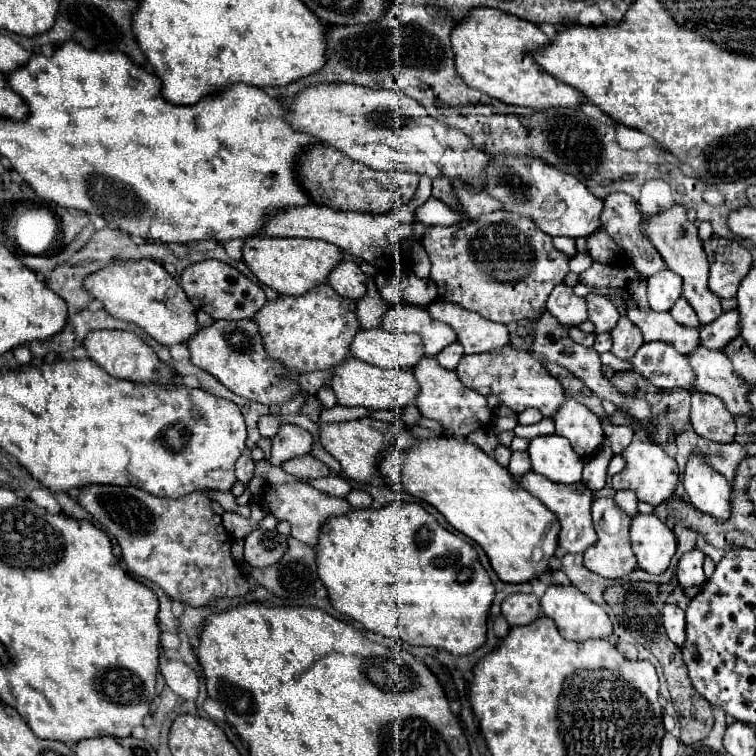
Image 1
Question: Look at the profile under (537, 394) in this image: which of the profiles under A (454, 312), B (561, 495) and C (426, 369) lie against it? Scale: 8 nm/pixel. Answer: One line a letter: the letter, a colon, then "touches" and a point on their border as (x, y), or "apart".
A: touches (487, 352)
B: apart
C: touches (468, 387)

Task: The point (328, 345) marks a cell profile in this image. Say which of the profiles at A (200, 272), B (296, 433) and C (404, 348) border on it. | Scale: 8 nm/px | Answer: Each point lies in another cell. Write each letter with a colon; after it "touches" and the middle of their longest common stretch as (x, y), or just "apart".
A: touches (259, 309)
B: apart
C: touches (352, 342)

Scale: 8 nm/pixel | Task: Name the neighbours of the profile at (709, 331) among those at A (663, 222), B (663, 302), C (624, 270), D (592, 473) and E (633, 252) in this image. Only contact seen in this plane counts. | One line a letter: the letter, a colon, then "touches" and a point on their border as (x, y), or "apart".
A: touches (712, 321)
B: apart
C: touches (699, 336)
D: apart
E: apart

